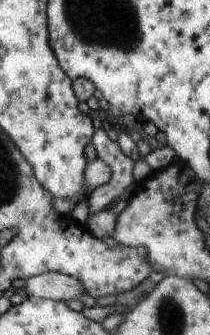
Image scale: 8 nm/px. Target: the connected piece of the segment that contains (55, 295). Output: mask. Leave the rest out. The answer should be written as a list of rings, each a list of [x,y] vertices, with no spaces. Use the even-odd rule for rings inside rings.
[[[60,272],[41,273],[26,279],[24,289],[28,296],[66,302],[79,299],[85,292],[78,279]]]

